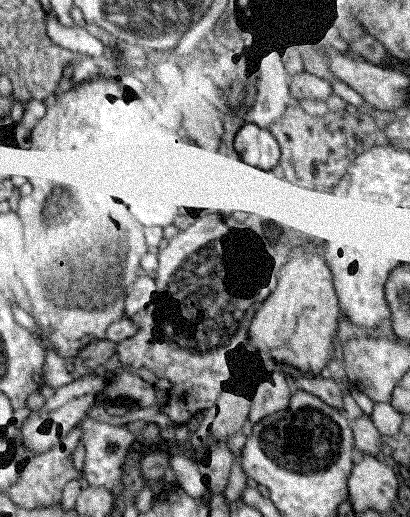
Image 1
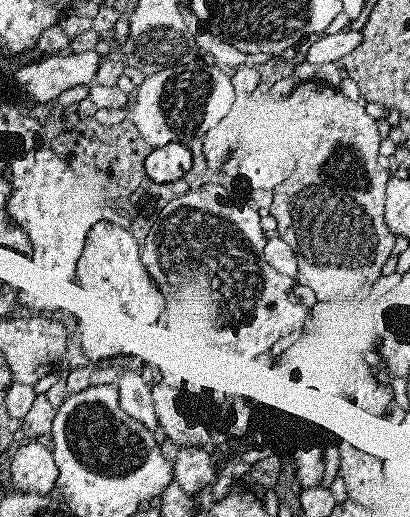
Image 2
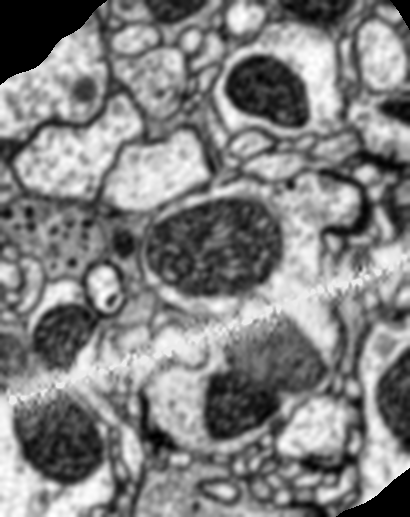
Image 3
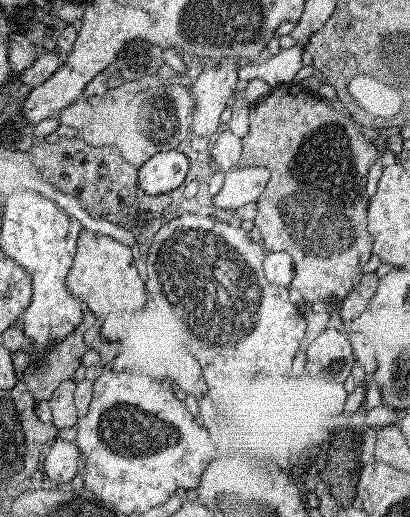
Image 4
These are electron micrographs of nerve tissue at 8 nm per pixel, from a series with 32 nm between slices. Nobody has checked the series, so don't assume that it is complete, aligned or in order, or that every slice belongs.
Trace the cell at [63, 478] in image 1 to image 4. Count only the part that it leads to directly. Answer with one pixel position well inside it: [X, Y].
[391, 449]

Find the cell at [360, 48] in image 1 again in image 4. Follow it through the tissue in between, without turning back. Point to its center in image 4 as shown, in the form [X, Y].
[22, 57]

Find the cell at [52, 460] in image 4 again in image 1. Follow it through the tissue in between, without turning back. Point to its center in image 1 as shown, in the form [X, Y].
[373, 486]

